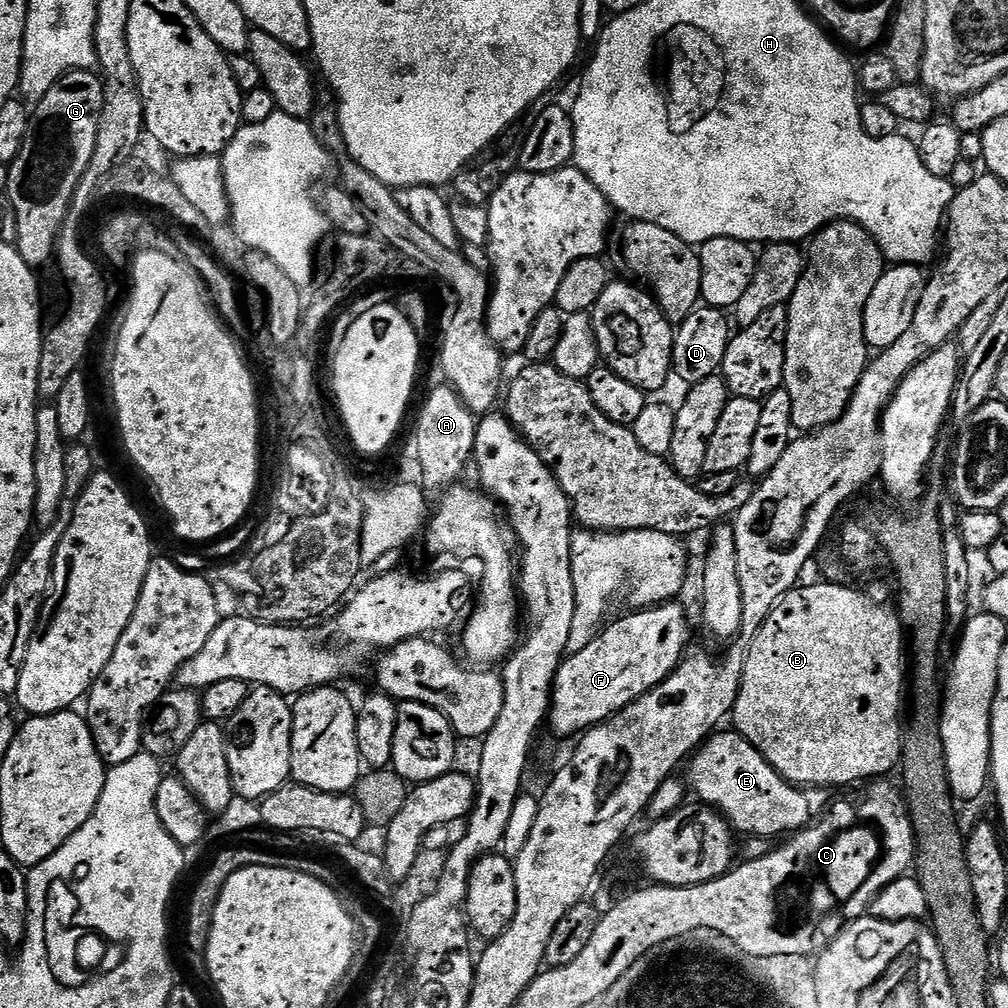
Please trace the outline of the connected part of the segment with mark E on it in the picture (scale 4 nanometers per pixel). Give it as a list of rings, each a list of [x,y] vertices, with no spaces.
[[[720,730],[709,736],[691,757],[690,765],[692,764],[692,769],[689,770],[688,776],[692,779],[692,786],[690,782],[691,791],[693,788],[696,791],[697,798],[700,799],[697,801],[710,809],[718,810],[719,815],[737,833],[740,831],[752,836],[779,838],[778,836],[782,835],[783,832],[795,834],[815,825],[816,821],[824,815],[829,807],[829,789],[792,784],[774,771],[770,762],[766,762],[766,758],[762,758],[760,751],[745,736],[740,735],[735,730],[724,731]]]

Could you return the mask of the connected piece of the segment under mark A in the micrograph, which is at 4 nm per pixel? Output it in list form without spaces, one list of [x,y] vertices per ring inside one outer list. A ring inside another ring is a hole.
[[[451,386],[436,388],[424,400],[424,409],[416,420],[414,439],[419,447],[418,462],[422,464],[423,487],[447,489],[461,479],[468,460],[473,459],[477,417],[460,401]]]

